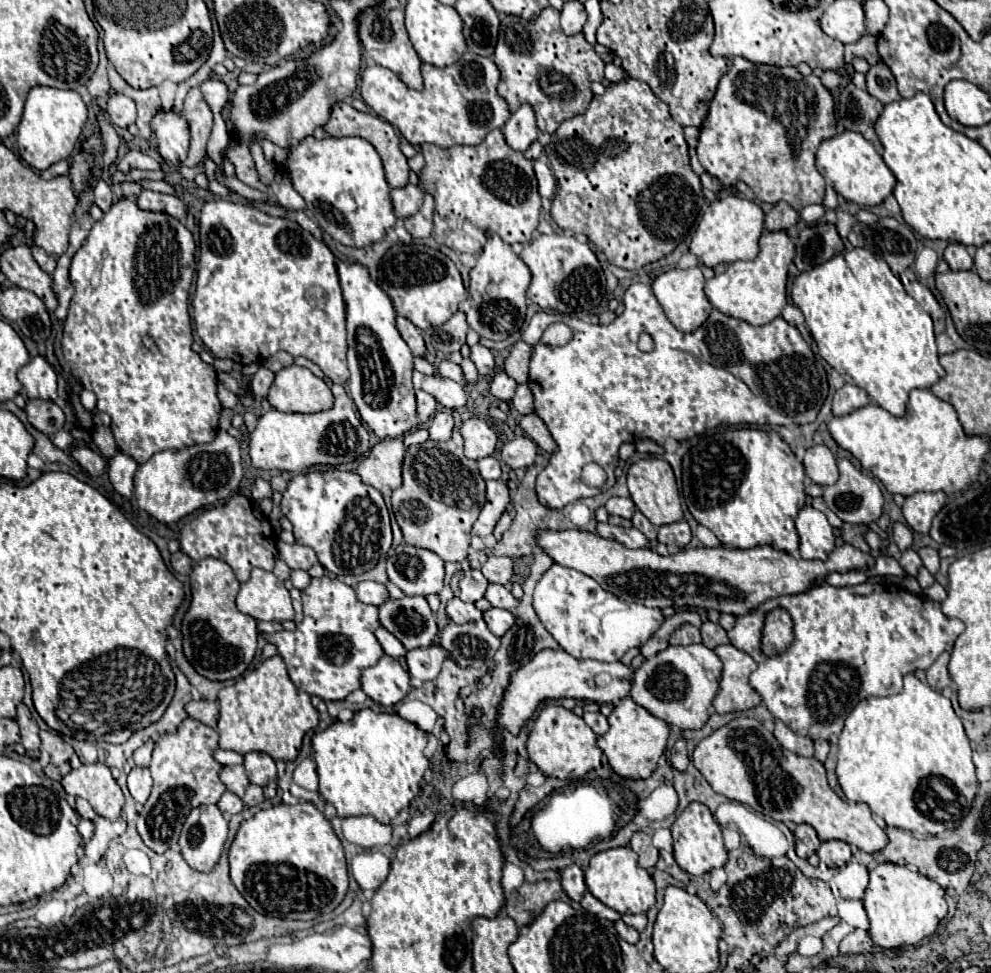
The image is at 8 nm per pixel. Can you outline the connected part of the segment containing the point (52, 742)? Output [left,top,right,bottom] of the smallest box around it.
[40,730,75,765]

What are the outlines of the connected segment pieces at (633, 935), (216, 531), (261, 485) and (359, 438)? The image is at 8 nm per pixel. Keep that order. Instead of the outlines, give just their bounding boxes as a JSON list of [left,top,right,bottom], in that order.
[[615,919,639,943],[179,495,277,583],[251,479,273,501],[249,385,369,473]]

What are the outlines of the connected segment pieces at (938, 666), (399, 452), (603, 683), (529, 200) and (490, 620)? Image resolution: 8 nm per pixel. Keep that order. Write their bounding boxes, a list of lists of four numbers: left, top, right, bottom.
[[927,651,951,691],[357,437,405,489],[499,649,633,733],[421,129,541,255],[483,609,515,637]]

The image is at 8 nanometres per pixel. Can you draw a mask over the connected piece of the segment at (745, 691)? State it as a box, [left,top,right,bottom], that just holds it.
[713,643,761,715]

